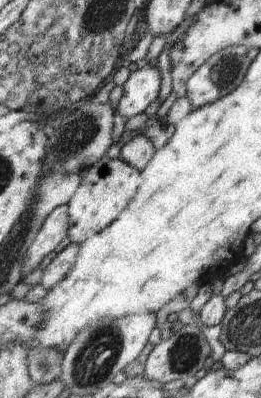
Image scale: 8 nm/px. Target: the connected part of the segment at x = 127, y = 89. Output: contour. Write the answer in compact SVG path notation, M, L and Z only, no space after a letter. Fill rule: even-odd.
M147 64L130 71L121 86L122 96L115 112L124 119L130 119L142 113L159 95L160 73L155 65Z

